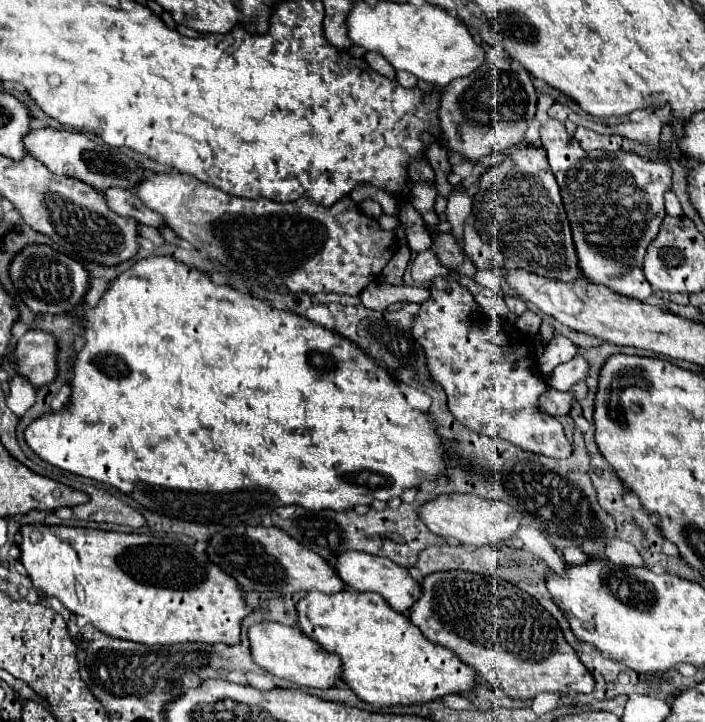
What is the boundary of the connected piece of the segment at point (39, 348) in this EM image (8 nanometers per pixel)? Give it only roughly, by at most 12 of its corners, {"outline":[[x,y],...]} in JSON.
{"outline":[[28,330],[10,362],[34,386],[52,382],[58,340]]}

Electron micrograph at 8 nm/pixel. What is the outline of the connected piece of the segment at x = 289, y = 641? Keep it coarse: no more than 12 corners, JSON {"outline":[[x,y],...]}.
{"outline":[[250,628],[252,658],[308,688],[340,682],[340,656],[300,628]]}

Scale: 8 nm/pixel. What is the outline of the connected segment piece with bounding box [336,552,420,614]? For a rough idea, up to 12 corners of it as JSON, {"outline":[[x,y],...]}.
{"outline":[[344,552],[340,578],[408,614],[420,598],[410,572],[366,552]]}

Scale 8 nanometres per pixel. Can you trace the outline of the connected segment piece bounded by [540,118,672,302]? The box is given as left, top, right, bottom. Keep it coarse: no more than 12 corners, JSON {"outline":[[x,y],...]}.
{"outline":[[540,126],[580,268],[646,300],[672,170]]}

